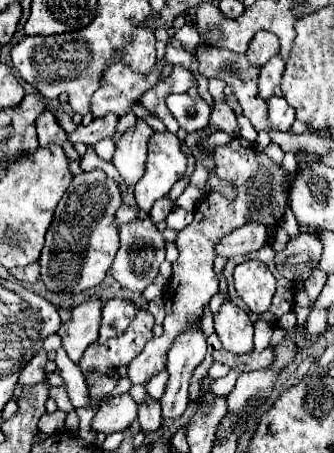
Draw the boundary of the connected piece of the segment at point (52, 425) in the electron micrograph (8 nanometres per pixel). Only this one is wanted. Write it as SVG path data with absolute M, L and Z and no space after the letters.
M59 409L55 413L45 413L37 425L41 435L53 435L53 433L61 431L65 427L65 417L67 417L67 413L63 413Z

